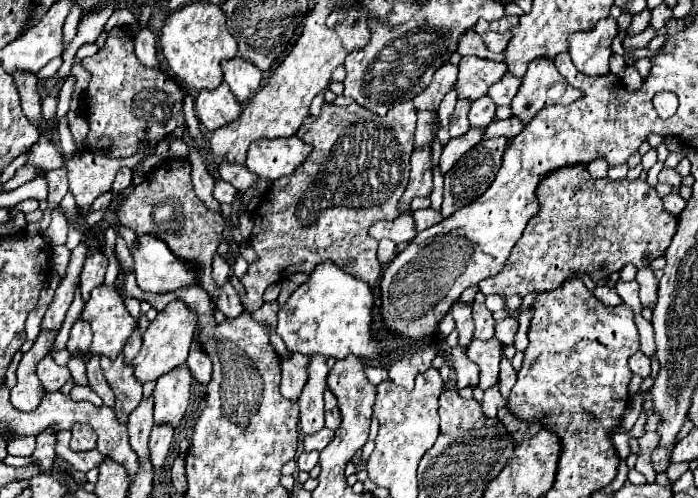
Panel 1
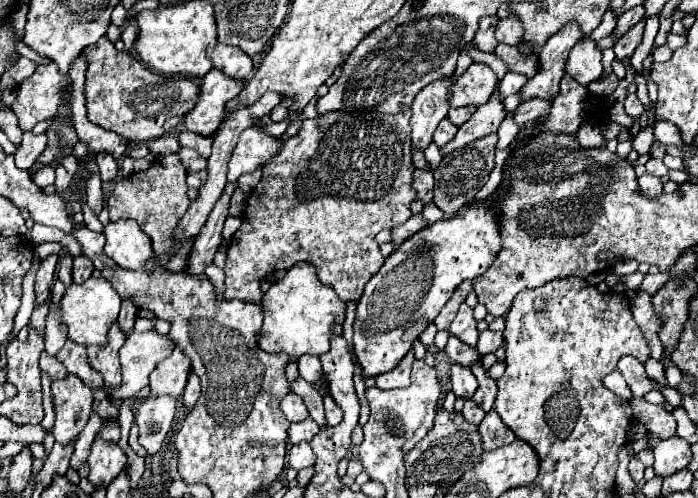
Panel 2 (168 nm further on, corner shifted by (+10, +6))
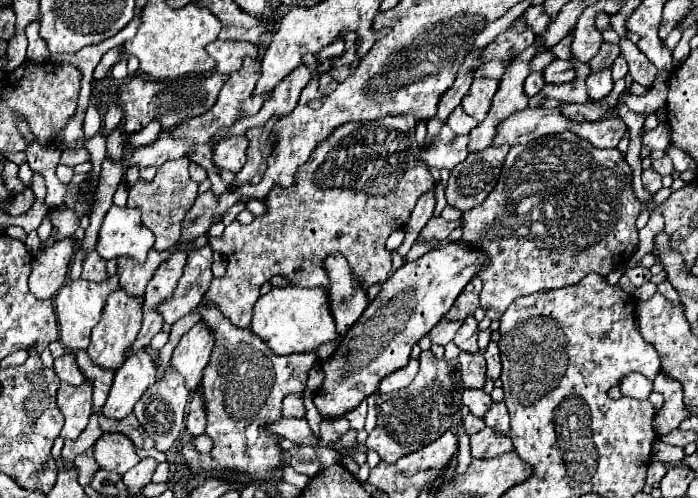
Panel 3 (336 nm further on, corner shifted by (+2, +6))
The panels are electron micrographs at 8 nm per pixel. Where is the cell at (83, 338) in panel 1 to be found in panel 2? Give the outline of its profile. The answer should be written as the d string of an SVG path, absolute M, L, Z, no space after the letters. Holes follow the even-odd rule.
M66 341L66 345L58 351L56 355L58 361L62 361L68 369L70 375L80 377L90 389L102 389L102 375L98 375L98 371L94 371L88 365L88 357L86 357L86 347L74 343L74 341Z

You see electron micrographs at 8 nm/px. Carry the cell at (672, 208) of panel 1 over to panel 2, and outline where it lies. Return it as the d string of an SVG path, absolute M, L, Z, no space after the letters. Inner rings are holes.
M644 173L642 177L638 177L638 185L640 185L640 191L648 197L658 197L662 193L662 183L658 177L650 175L650 173Z

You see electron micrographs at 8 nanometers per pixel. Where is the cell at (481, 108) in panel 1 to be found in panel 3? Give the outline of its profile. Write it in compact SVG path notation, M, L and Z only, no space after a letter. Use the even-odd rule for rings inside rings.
M456 107L448 117L448 127L458 135L468 135L470 129L474 129L474 125L478 125L478 121L470 117L462 107Z

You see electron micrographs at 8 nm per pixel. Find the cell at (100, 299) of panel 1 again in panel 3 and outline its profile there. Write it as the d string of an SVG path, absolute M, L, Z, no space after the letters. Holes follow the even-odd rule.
M117 274L106 279L106 281L102 281L102 283L92 283L92 281L84 281L84 279L78 279L78 281L68 280L68 283L54 297L58 325L60 325L60 341L62 341L64 347L68 347L72 351L88 347L90 331L98 325L108 295L118 291L118 289L120 289L120 285Z

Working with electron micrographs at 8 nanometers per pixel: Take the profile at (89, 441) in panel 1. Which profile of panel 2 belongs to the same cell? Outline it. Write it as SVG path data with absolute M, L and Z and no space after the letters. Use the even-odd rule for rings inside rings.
M68 375L62 381L52 381L52 403L56 421L52 435L58 443L70 443L90 419L92 411L92 389L78 377Z

